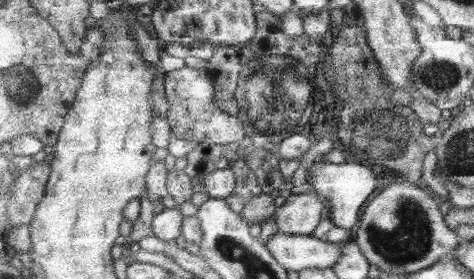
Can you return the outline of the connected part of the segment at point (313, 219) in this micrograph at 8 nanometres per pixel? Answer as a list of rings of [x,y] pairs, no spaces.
[[[293,191],[274,214],[278,231],[287,234],[312,236],[320,226],[326,205],[316,195]]]

